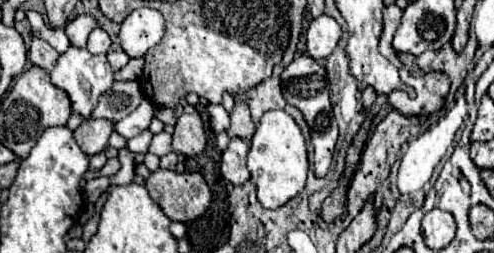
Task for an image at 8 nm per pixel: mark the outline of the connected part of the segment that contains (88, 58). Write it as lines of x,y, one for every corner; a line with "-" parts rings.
70,45
56,61
56,65
50,69
50,79
56,87
64,89
72,101
72,109
82,113
84,117
90,117
100,93
106,93
114,79
112,79
112,69
110,63
106,59
106,55
92,55
88,49
84,47
74,47

